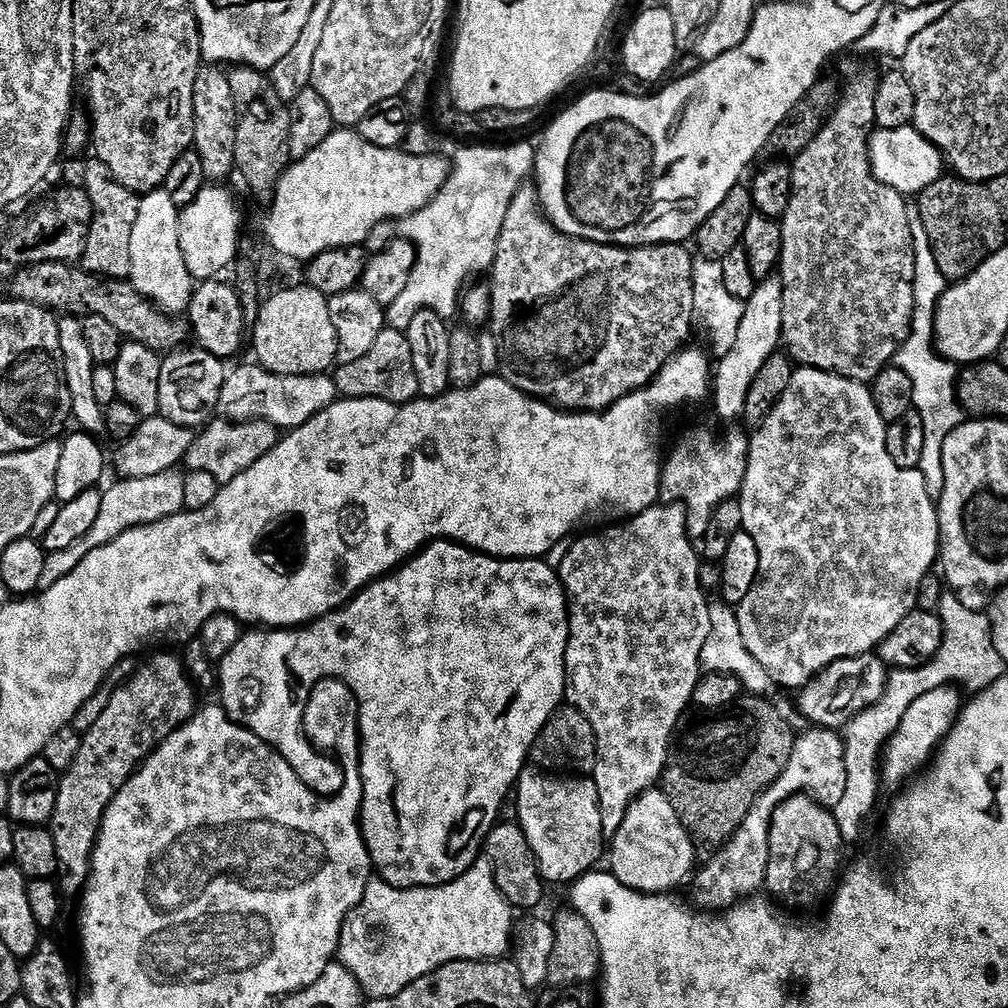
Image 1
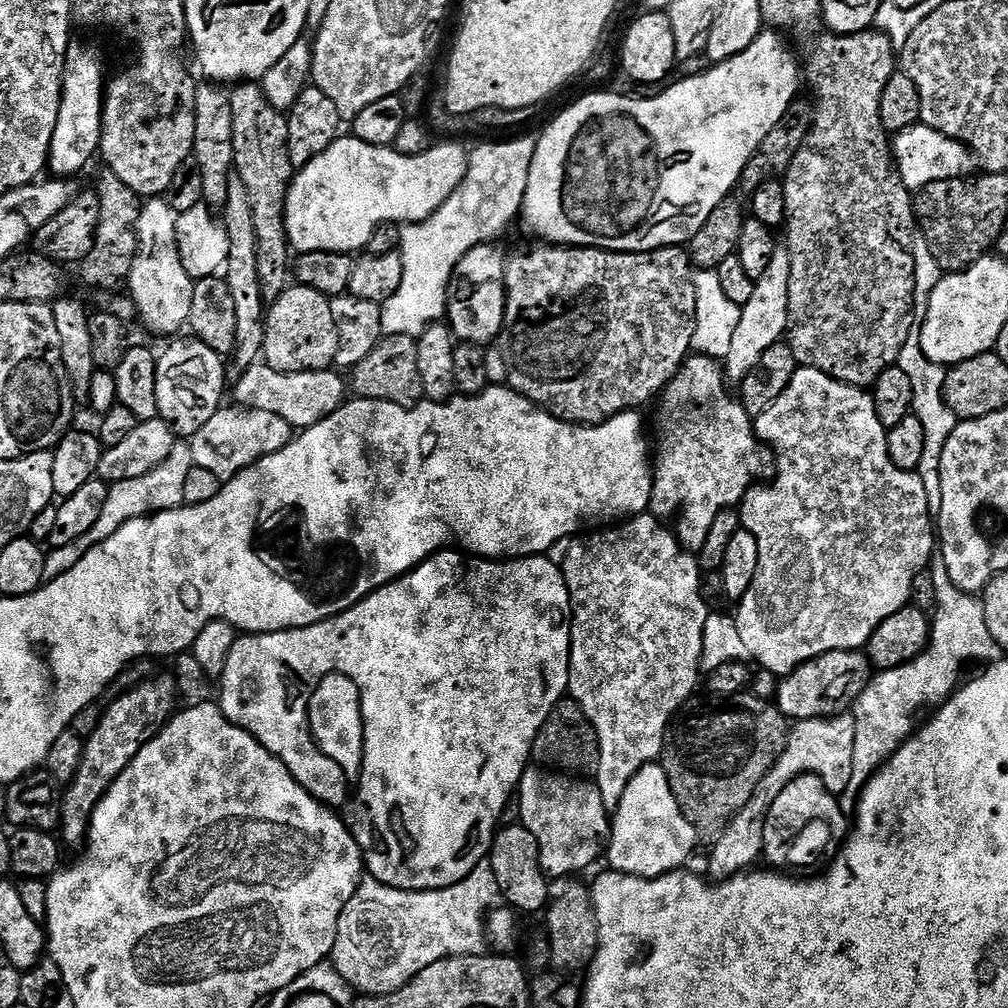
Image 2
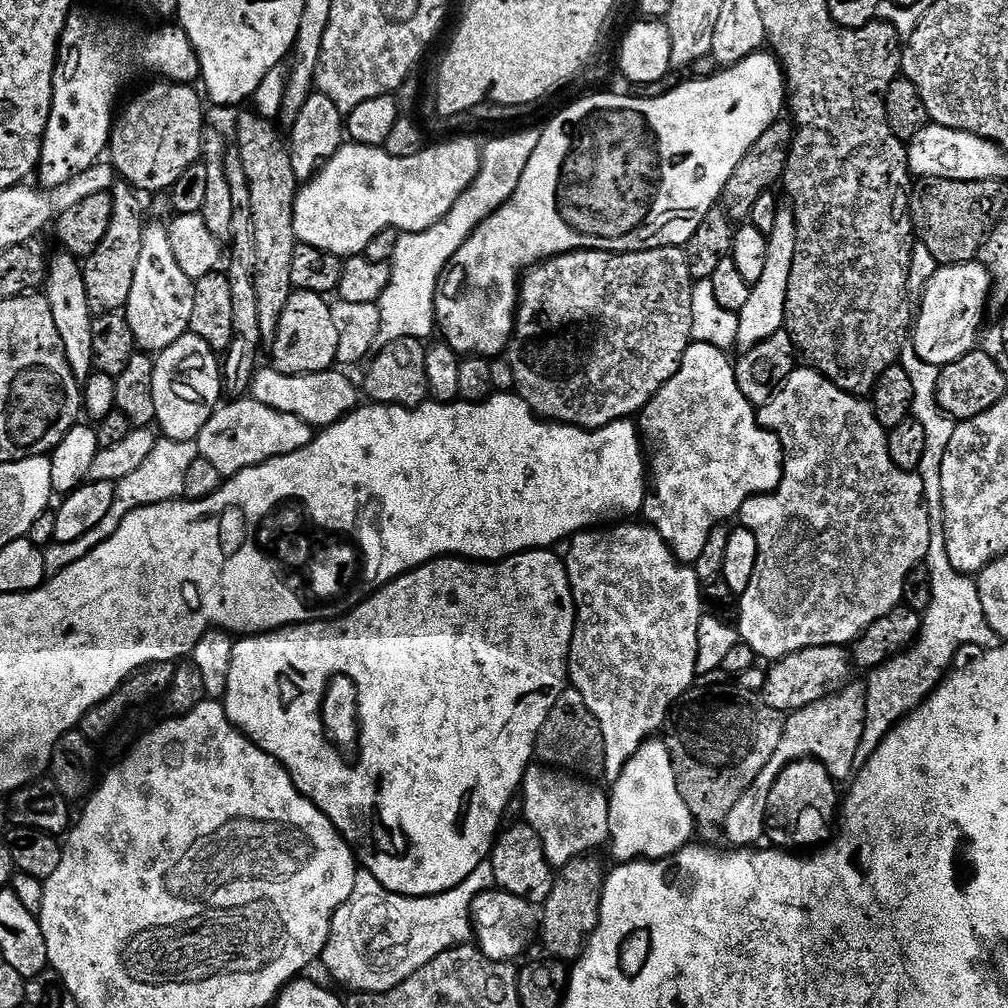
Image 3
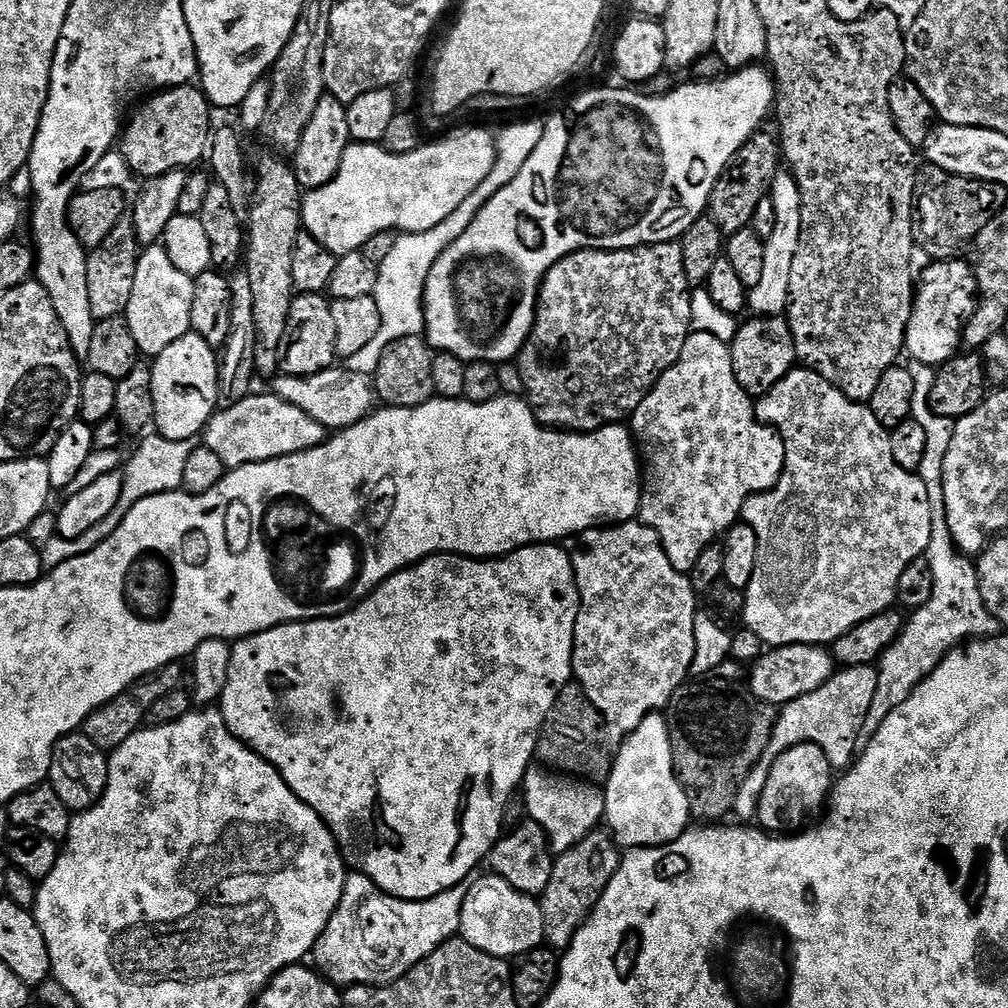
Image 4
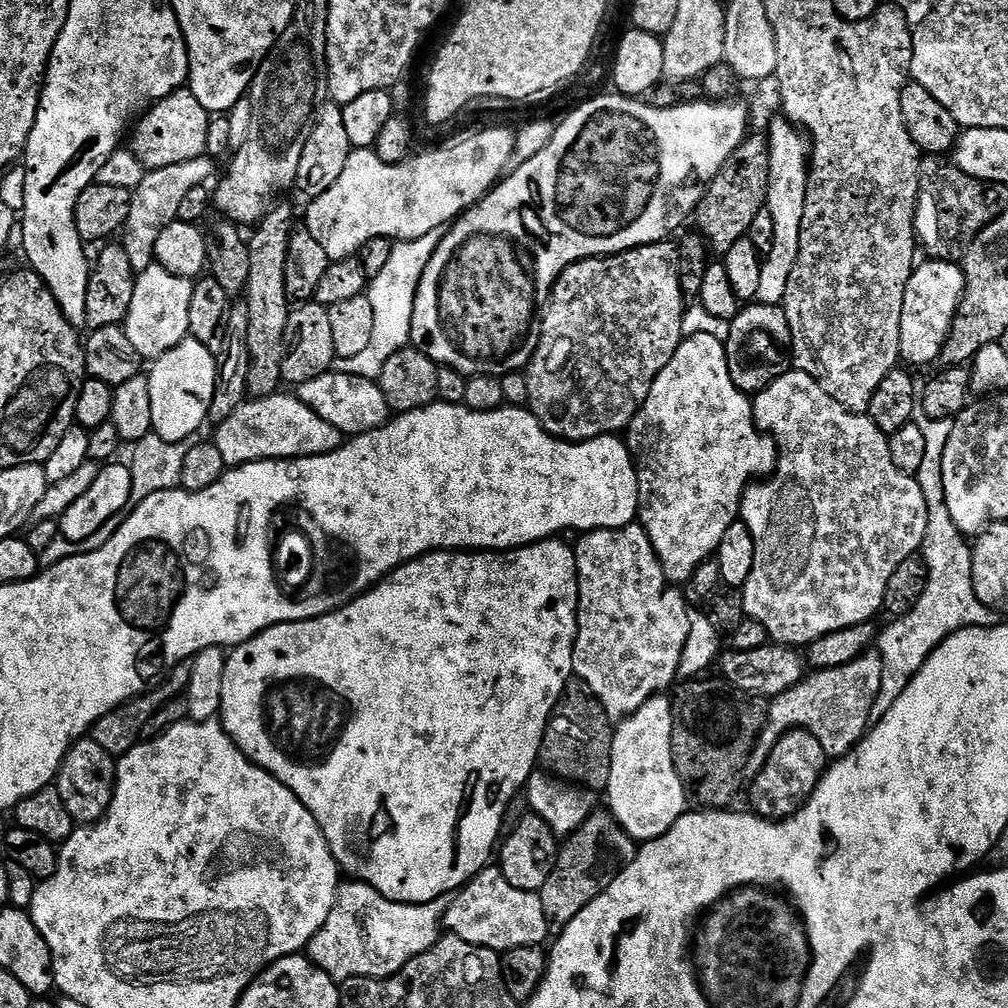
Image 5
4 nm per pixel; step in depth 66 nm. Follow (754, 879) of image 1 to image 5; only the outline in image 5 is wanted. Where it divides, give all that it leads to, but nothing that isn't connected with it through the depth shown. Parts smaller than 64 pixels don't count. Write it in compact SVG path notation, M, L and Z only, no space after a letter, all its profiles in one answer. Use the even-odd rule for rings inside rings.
M869 650L854 662L846 662L846 666L834 666L830 670L816 670L805 675L794 687L786 690L781 696L775 697L767 705L766 723L760 736L756 739L756 749L752 752L752 759L757 765L764 764L774 750L774 746L782 737L794 728L804 728L818 742L822 742L824 755L829 758L845 756L856 743L863 740L870 727L870 710L874 710L874 702L882 690L882 658L879 651Z

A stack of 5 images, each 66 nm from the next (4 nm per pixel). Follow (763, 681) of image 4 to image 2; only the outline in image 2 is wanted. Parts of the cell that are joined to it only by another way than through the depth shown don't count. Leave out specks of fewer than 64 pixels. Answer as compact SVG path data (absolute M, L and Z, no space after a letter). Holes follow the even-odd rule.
M863 651L828 652L798 666L791 674L779 681L775 707L780 709L789 721L823 720L830 716L847 713L855 705L856 699L864 693L874 669L868 663Z

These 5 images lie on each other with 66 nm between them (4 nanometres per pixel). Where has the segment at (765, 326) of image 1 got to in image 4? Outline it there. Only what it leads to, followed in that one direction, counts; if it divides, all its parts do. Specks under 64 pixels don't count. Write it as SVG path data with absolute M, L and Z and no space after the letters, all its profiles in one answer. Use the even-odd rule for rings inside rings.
M791 171L777 172L770 198L774 202L774 234L765 243L766 259L762 269L762 279L748 293L748 308L757 317L767 318L780 316L788 307L790 294L790 270L794 267L794 254L798 254L798 238L802 234L802 198L798 190L798 182Z

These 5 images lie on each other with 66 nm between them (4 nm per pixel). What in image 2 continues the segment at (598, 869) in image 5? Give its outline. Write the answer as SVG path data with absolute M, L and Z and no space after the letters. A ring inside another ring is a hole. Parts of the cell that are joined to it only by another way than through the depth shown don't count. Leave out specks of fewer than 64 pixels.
M560 878L551 885L551 900L546 909L548 916L548 933L546 939L550 946L550 961L553 969L565 974L587 969L596 956L600 944L600 917L592 905L592 893L589 885L580 878Z

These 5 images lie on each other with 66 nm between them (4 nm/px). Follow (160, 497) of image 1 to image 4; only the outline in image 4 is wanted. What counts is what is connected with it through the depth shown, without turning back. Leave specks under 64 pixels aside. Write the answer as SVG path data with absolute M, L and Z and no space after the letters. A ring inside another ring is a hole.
M148 434L141 440L144 441L137 446L136 453L130 456L123 465L124 485L122 486L122 498L118 498L118 506L114 506L114 510L110 510L110 514L102 522L98 522L98 526L94 526L89 532L82 534L82 538L67 540L59 534L50 538L50 542L46 542L46 546L42 550L45 569L57 568L70 558L78 558L82 554L94 550L94 546L98 546L111 532L118 530L118 526L122 526L122 518L126 518L126 514L130 514L130 510L134 510L134 506L138 506L138 502L142 502L142 498L182 489L182 473L190 454L194 454L194 450L198 446L197 441L171 440L159 434Z

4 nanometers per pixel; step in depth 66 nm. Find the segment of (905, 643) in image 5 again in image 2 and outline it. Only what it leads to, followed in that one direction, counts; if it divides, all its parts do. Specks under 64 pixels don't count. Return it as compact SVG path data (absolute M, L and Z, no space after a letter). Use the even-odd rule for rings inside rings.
M913 330L906 338L904 348L900 352L898 367L906 370L910 377L910 386L914 386L914 402L912 410L922 422L922 430L926 430L926 450L922 450L922 462L918 469L918 475L922 486L926 486L926 498L928 510L938 514L942 510L942 482L940 481L940 467L942 466L942 450L944 444L954 434L957 426L956 416L946 406L944 401L944 377L946 368L943 364L936 364L926 354L920 345L919 331ZM933 559L930 571L936 587L936 607L931 617L932 636L928 639L928 649L914 658L914 662L906 662L906 666L876 672L869 679L864 693L856 699L853 789L863 789L868 779L876 775L905 740L913 735L912 716L918 715L927 704L943 704L956 691L961 683L960 671L964 664L971 660L995 662L1001 659L1002 650L986 626L983 603L973 593L958 590L958 586L950 582L944 560Z

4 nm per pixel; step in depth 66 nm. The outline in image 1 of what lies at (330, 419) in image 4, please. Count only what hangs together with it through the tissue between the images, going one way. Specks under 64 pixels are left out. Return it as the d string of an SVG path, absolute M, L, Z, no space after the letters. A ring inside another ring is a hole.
M249 362L225 375L218 412L223 419L233 422L265 420L277 430L291 430L310 422L310 418L335 404L337 399L336 381L331 375L279 376Z

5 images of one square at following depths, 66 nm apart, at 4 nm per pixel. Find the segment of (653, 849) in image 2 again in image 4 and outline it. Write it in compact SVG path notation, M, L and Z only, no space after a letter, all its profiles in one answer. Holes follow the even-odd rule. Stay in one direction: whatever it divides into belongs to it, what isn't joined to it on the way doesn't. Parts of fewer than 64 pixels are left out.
M660 712L648 715L621 744L613 757L610 778L604 785L604 820L611 835L624 850L673 844L687 831L692 815L684 787L673 770L667 717Z

